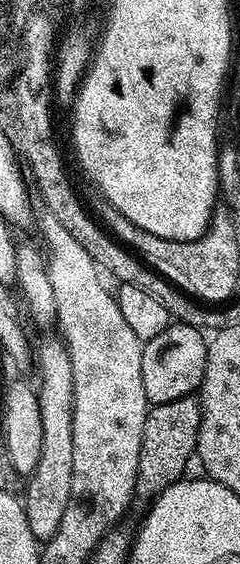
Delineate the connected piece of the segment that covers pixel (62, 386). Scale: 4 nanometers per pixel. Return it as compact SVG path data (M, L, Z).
M54 336L49 338L41 347L36 347L35 362L37 358L37 382L35 381L35 389L37 391L37 403L39 404L39 416L43 426L43 442L39 448L39 462L35 464L32 474L28 475L27 481L23 486L23 505L25 507L25 515L27 516L27 528L31 528L31 532L39 540L47 540L51 536L55 536L55 532L59 528L59 520L63 520L63 511L67 508L67 500L71 500L71 452L73 451L73 369L71 368L71 360L69 359L69 350L65 347L64 341L60 337Z

